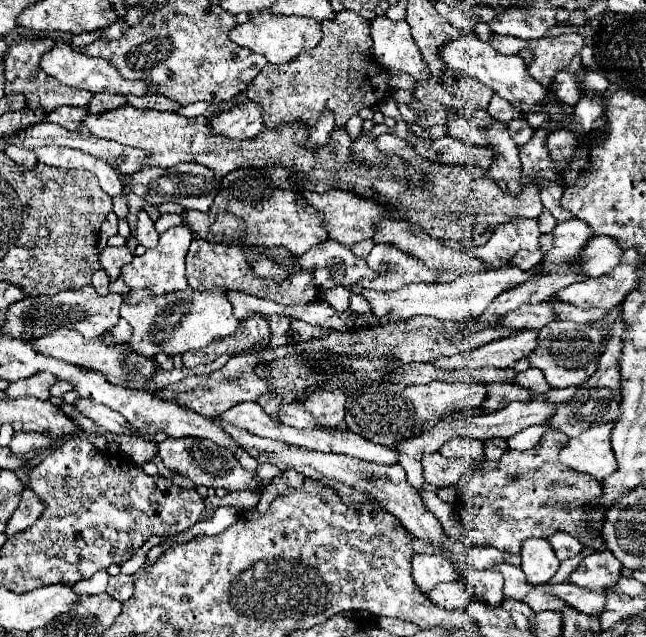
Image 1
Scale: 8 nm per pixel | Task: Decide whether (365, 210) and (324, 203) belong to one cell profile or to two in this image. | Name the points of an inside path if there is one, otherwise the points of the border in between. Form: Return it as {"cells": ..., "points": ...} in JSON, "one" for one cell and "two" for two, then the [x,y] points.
{"cells":"one","points":[[351,204]]}

